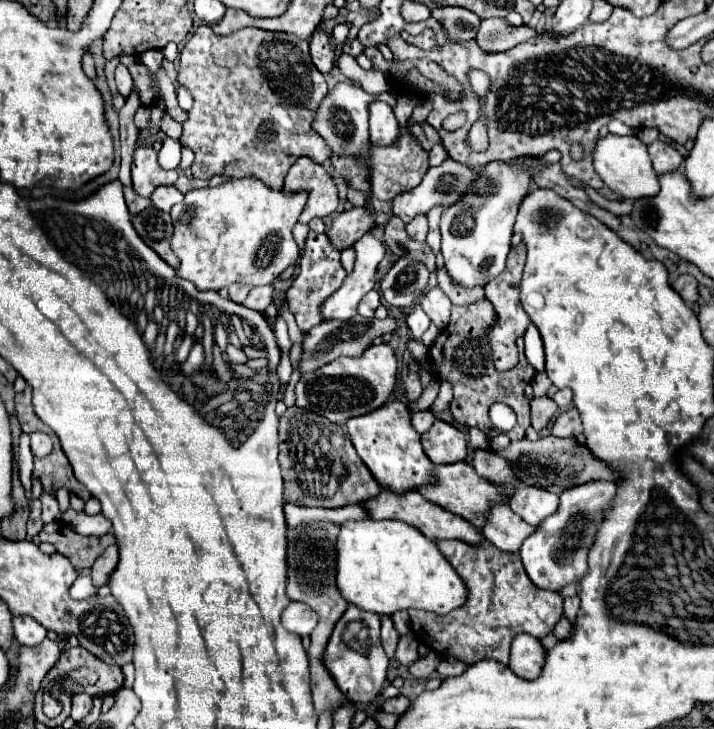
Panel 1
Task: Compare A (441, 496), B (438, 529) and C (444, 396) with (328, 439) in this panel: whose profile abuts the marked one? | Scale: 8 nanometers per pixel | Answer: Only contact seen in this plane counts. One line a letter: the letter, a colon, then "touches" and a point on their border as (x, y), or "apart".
A: apart
B: touches (372, 496)
C: apart

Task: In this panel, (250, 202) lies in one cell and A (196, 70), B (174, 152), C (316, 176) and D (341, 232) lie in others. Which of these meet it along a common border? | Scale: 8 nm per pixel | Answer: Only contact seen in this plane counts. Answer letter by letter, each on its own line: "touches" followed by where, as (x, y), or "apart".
A: touches (258, 178)
B: apart
C: touches (298, 191)
D: apart

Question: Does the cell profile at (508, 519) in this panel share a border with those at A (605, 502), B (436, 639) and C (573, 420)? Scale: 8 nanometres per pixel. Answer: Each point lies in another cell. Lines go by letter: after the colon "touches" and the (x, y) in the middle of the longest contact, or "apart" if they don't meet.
A: touches (526, 538)
B: touches (500, 548)
C: apart

